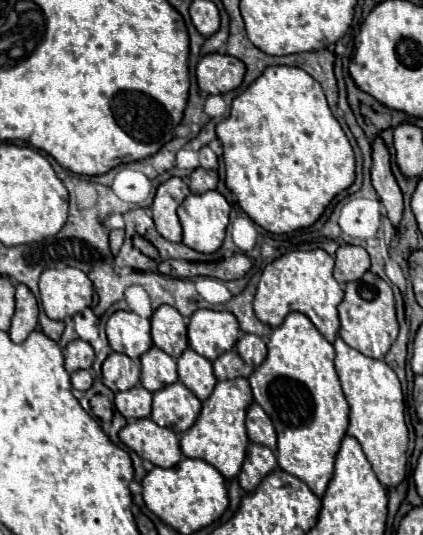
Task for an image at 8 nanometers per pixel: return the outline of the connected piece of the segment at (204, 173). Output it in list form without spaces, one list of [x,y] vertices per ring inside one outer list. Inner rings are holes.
[[[196,168],[188,178],[188,186],[190,186],[192,194],[204,194],[208,190],[214,190],[216,184],[218,184],[218,172],[216,170]]]

